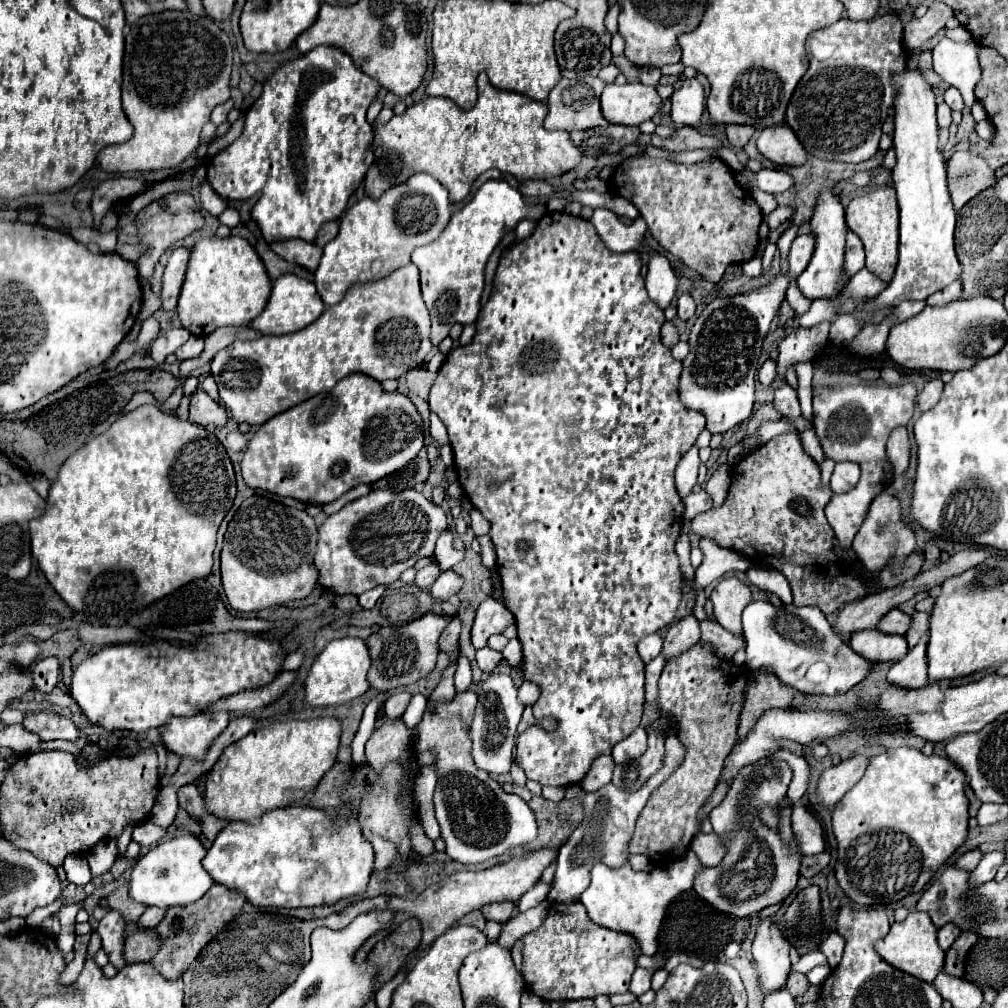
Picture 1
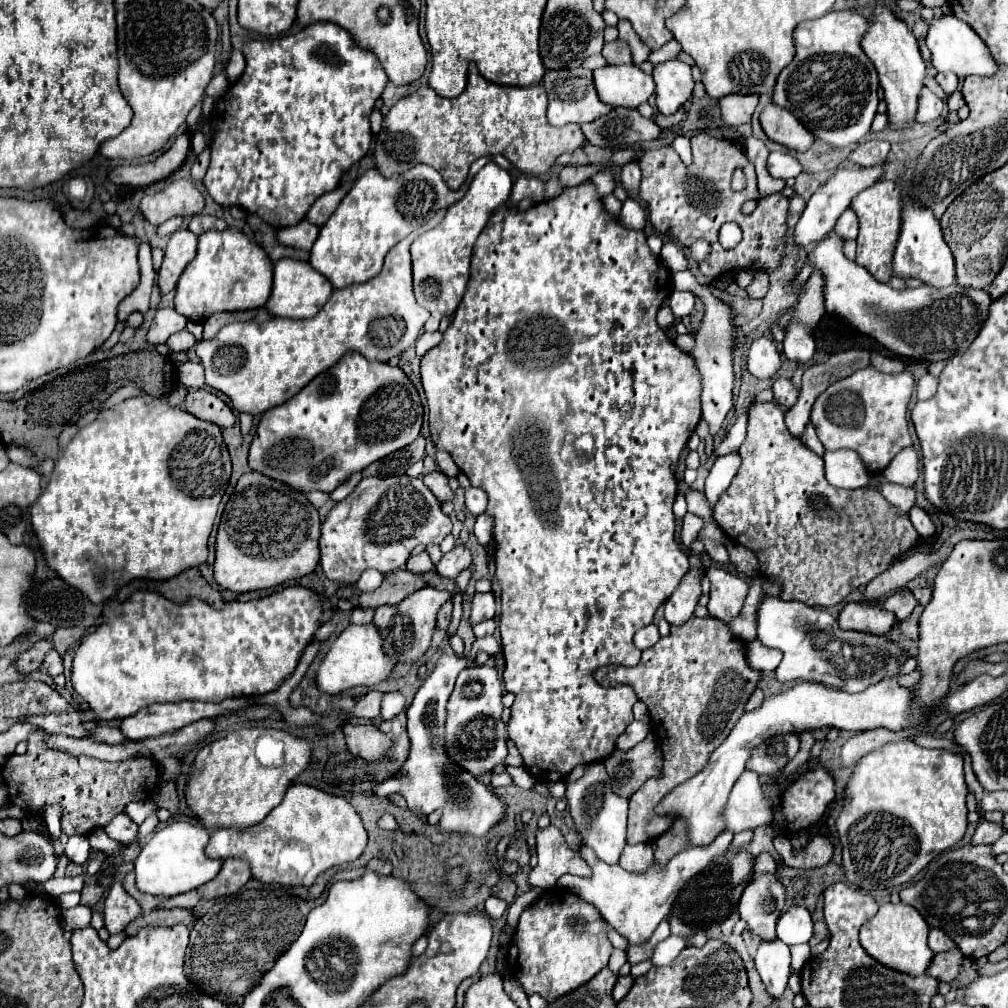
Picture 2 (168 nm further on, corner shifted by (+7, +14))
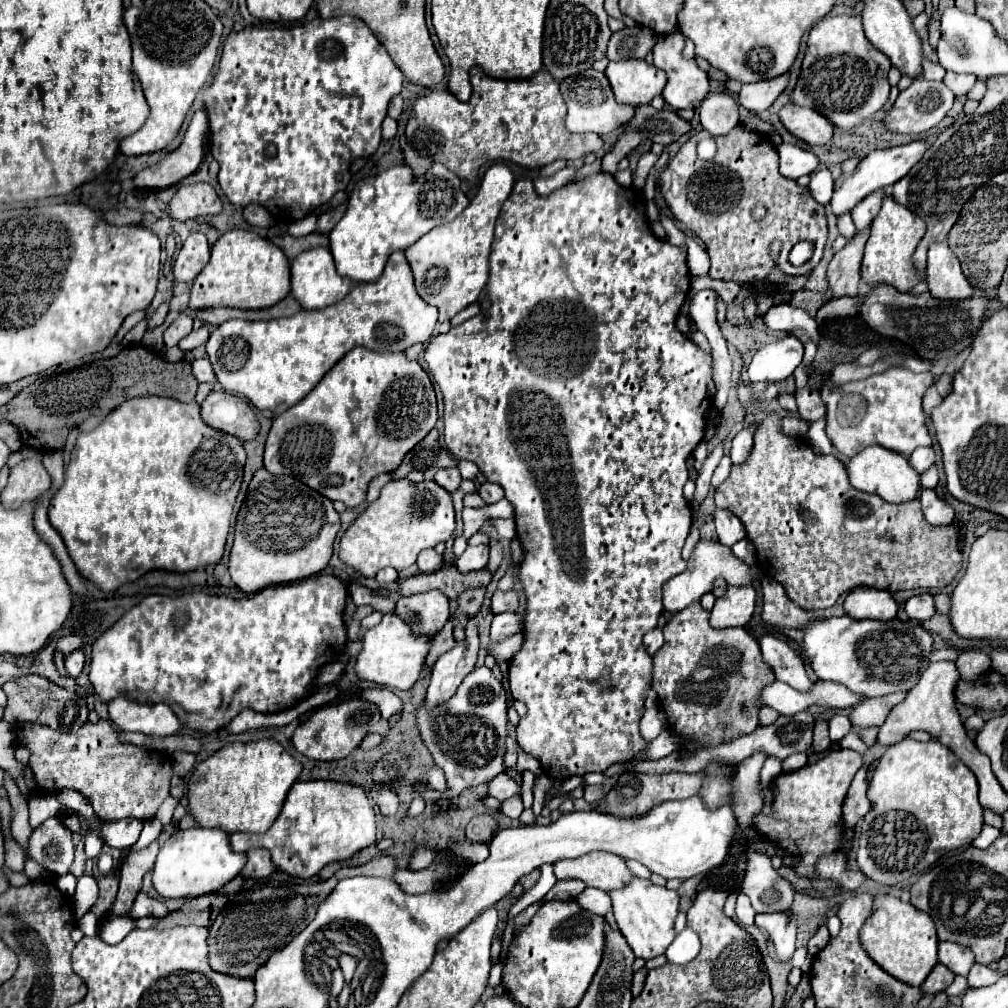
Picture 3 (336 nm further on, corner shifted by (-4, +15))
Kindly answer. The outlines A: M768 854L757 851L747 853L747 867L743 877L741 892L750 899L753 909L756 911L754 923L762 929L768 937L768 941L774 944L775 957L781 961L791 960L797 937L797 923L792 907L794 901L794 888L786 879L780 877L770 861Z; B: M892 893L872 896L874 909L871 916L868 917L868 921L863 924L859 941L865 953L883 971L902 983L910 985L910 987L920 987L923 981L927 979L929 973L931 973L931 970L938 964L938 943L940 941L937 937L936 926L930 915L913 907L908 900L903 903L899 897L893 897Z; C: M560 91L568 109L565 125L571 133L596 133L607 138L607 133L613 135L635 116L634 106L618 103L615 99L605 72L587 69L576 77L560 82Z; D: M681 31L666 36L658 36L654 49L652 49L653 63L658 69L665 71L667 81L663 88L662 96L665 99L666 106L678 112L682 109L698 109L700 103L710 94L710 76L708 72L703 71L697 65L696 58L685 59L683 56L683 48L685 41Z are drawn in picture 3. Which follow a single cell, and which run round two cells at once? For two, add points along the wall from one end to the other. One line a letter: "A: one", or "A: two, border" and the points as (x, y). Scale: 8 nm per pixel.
A: two, border (790, 908), (759, 911), (756, 913)
B: one
C: one
D: one

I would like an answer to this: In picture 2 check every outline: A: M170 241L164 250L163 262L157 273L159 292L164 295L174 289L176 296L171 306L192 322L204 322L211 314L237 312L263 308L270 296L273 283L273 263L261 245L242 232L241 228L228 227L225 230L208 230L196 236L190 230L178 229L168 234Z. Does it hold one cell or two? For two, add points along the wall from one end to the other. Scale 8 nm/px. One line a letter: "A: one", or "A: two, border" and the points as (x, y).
A: two, border (198, 236), (195, 254), (181, 271), (175, 288)

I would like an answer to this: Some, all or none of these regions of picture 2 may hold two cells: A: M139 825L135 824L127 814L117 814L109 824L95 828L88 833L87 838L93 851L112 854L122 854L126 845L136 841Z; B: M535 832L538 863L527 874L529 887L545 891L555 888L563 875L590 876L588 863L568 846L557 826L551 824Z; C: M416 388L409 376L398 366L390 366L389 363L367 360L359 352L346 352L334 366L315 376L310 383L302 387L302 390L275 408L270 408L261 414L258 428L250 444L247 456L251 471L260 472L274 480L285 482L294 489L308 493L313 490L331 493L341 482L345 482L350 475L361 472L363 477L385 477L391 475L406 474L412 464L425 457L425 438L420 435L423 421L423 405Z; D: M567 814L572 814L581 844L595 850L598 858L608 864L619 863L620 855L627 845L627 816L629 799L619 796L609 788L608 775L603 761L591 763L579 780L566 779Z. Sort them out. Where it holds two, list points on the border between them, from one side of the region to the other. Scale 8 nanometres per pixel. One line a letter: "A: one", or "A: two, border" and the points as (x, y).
A: two, border (103, 827), (102, 829), (110, 837), (125, 845)
B: one
C: two, border (419, 435), (409, 444), (377, 459), (360, 471)
D: one

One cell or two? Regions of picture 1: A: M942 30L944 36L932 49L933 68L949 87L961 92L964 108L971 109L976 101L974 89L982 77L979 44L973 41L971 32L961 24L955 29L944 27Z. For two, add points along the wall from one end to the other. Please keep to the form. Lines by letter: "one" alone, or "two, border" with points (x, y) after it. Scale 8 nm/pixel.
A: two, border (944, 36), (956, 41), (972, 41)

